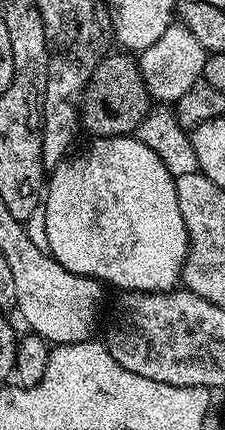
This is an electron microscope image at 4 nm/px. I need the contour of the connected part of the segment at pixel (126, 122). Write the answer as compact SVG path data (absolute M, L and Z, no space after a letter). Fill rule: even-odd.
M118 50L115 56L110 55L103 55L101 62L96 66L96 70L92 70L92 74L86 83L86 89L82 91L80 97L81 127L85 131L87 128L91 132L89 135L94 138L100 136L128 136L137 133L140 122L150 113L152 107L150 92L146 88L144 78L138 69L137 59L122 50Z

